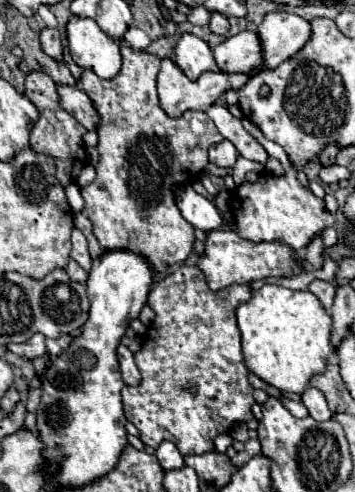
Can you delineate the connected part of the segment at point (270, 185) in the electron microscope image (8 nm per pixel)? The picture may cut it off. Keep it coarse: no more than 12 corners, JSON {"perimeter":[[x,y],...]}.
{"perimeter":[[248,119],[246,131],[284,175],[234,189],[236,233],[304,251],[334,223],[296,179],[284,149]]}

